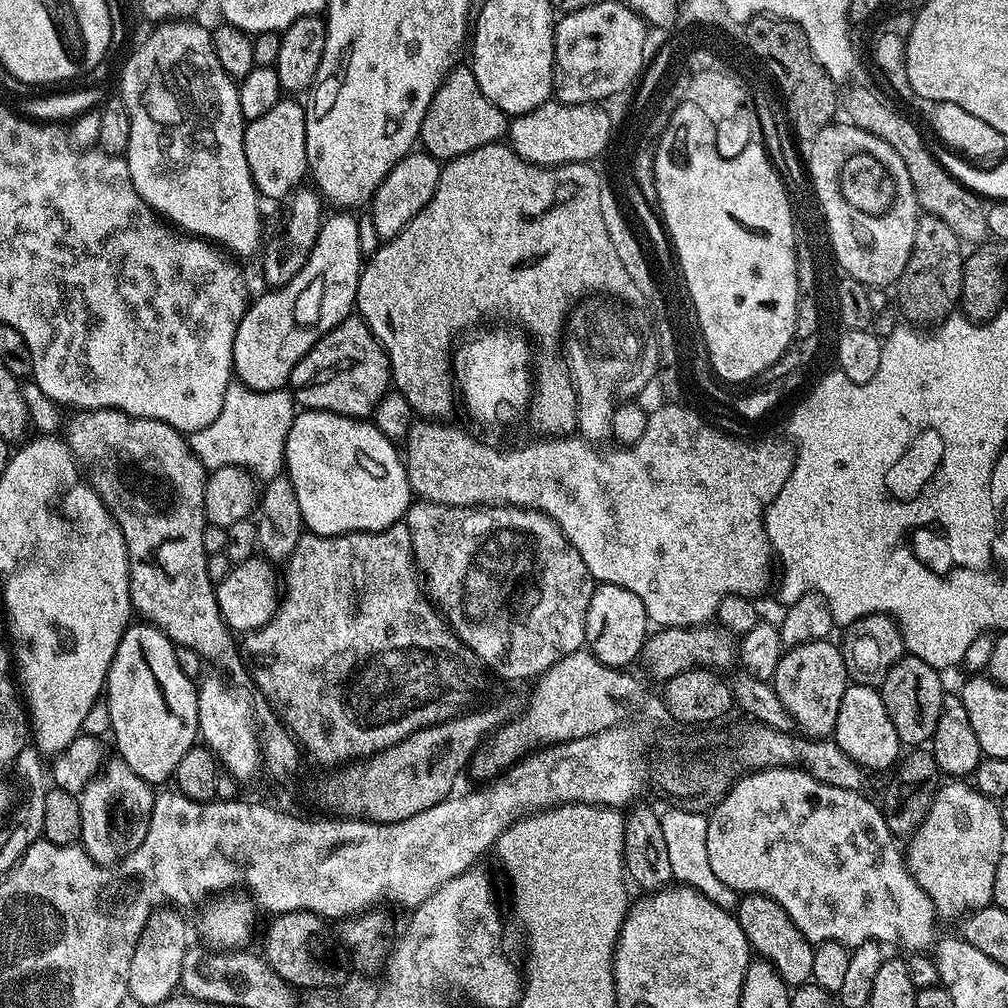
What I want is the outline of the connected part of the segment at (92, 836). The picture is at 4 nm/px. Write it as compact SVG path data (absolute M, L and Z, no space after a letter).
M113 760L79 793L82 810L80 844L93 862L105 866L119 865L131 852L138 850L138 846L142 846L148 833L154 799L153 785L138 778L124 760Z

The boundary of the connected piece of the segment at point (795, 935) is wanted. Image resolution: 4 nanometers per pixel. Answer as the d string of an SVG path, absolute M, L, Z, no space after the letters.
M741 895L734 909L734 915L746 934L751 951L757 957L773 964L785 984L799 986L812 980L814 946L802 934L802 930L794 926L790 914L786 914L786 910L782 910L782 906L778 906L776 900L772 900L769 896Z

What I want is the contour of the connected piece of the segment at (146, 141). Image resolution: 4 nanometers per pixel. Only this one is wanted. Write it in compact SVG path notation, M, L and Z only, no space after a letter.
M177 18L157 23L153 27L156 29L129 54L128 61L125 62L124 69L120 72L118 96L124 101L126 110L130 114L130 146L126 153L128 169L130 170L130 178L134 182L134 190L138 190L138 194L151 206L152 211L167 220L169 224L187 235L198 236L201 240L223 246L229 253L235 254L237 257L248 256L256 247L257 251L262 244L262 239L260 240L261 201L258 199L258 193L250 174L250 166L246 162L246 154L244 153L244 125L246 121L240 105L240 90L237 81L228 76L222 62L218 62L218 54L214 54L211 31L207 27L204 29L202 25L195 24L196 22L192 18Z

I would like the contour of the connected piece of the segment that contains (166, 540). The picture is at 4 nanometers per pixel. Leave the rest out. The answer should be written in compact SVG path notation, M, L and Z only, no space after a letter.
M115 408L80 410L73 416L76 417L69 422L68 429L66 424L62 436L86 483L122 530L128 551L128 589L135 615L166 633L173 644L196 651L209 665L224 664L234 679L243 676L245 679L246 664L238 651L237 637L218 610L216 585L208 573L209 554L204 548L206 469L189 448L185 433L166 422L128 416Z

